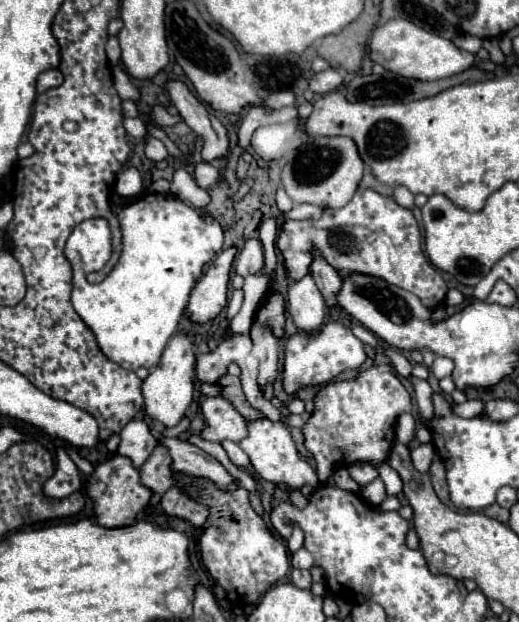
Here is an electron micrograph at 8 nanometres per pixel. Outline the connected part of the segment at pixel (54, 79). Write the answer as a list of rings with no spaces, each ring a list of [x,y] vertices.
[[[47,70],[37,78],[37,92],[43,94],[49,88],[55,88],[55,86],[61,86],[61,84],[63,84],[63,74],[59,70]]]

